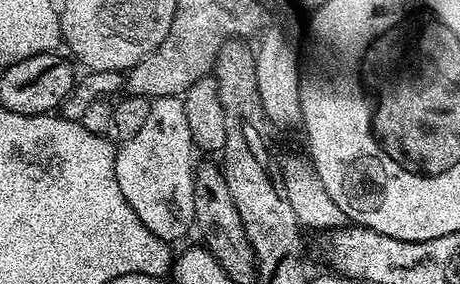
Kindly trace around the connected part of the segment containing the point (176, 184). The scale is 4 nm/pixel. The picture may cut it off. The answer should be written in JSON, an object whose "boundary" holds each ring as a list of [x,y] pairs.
{"boundary":[[[156,97],[141,131],[133,139],[122,142],[115,154],[117,187],[149,231],[168,243],[176,243],[195,223],[193,211],[193,146],[189,135],[189,119],[185,119],[182,97]]]}

